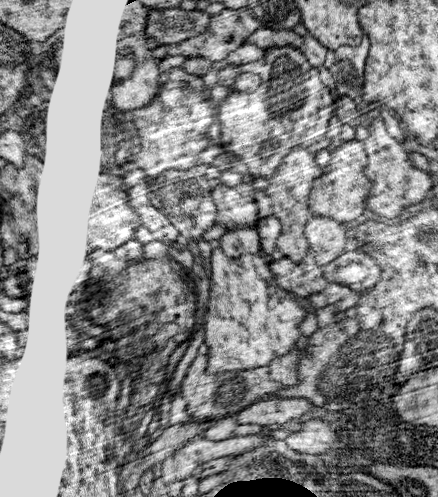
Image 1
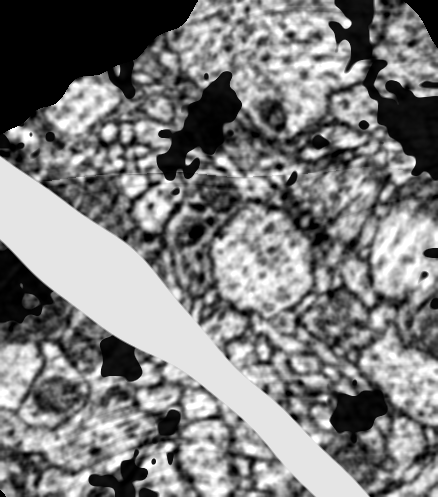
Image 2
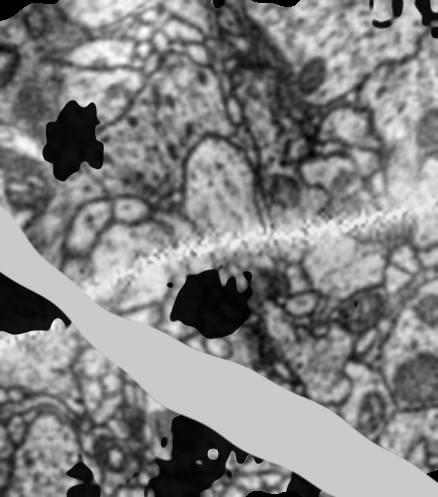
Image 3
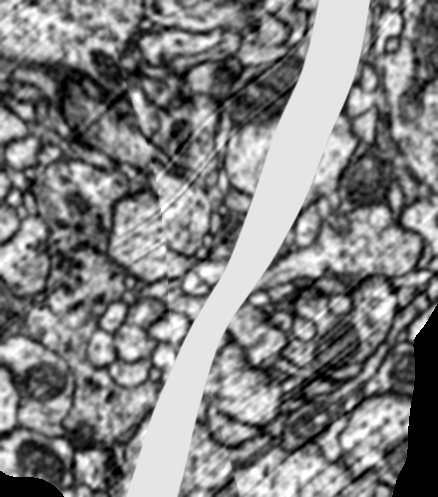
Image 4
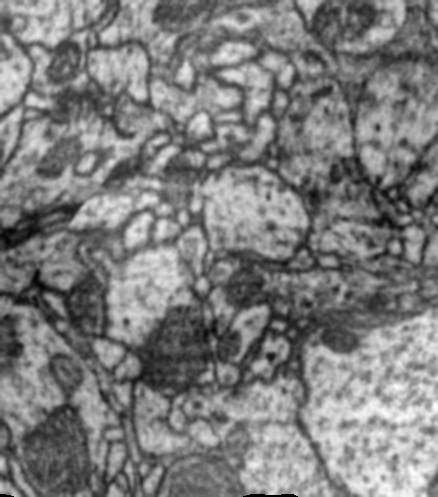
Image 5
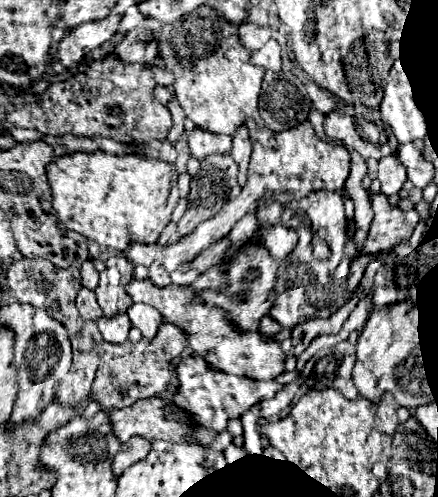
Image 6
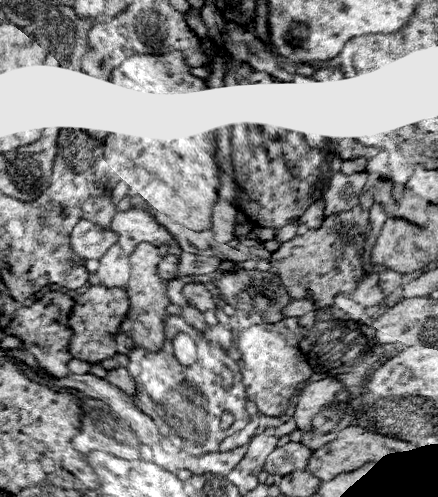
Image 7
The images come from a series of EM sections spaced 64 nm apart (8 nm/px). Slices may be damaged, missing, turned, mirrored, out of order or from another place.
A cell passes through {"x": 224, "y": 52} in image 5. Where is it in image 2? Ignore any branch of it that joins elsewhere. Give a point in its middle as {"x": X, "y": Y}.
{"x": 156, "y": 399}

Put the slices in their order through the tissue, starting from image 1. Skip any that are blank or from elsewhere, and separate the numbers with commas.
1, 7, 2, 6, 4, 3, 5

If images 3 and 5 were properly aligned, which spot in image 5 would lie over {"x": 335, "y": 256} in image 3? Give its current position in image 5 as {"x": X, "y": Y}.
{"x": 160, "y": 300}

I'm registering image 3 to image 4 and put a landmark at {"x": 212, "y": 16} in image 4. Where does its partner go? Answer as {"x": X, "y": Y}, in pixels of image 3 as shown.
{"x": 399, "y": 124}

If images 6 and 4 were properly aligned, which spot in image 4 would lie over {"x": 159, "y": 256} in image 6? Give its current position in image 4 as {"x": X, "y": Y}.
{"x": 197, "y": 266}

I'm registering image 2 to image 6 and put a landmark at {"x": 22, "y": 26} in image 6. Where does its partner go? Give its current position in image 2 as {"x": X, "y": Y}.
{"x": 303, "y": 91}

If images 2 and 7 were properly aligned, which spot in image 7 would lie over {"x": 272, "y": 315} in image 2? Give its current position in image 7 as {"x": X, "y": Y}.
{"x": 192, "y": 251}

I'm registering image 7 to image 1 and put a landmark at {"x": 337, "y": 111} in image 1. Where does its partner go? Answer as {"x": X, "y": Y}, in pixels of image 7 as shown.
{"x": 120, "y": 390}

